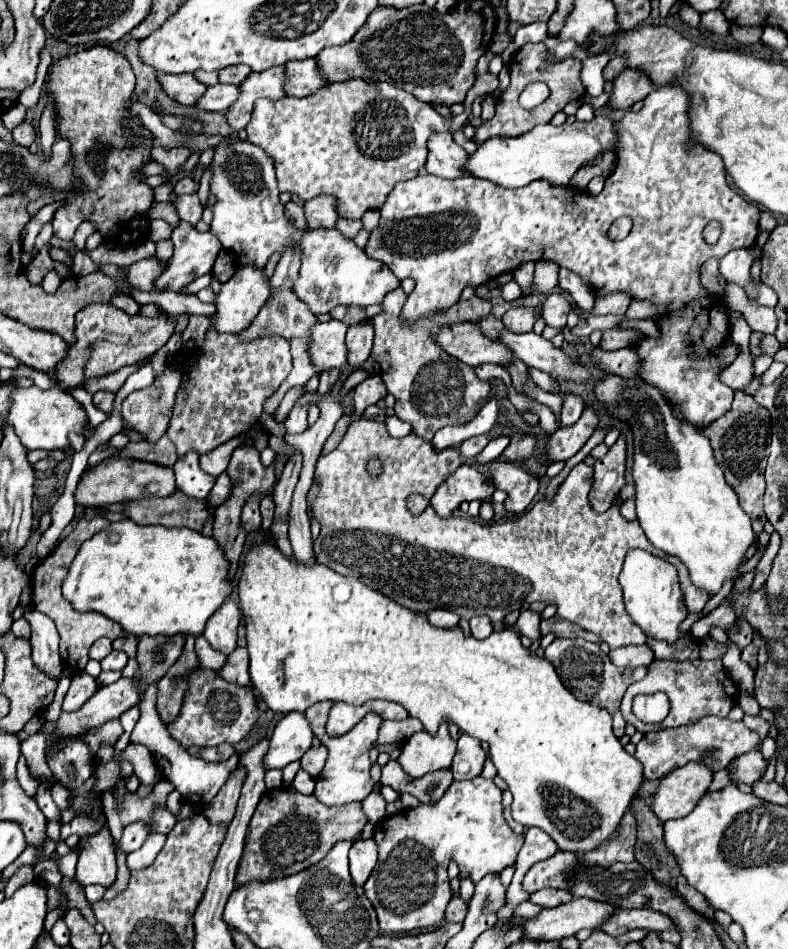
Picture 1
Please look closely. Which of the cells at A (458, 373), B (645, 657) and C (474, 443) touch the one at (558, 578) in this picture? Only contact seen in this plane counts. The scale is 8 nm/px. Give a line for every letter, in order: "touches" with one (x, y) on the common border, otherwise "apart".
A: touches (420, 436)
B: touches (628, 644)
C: touches (460, 453)

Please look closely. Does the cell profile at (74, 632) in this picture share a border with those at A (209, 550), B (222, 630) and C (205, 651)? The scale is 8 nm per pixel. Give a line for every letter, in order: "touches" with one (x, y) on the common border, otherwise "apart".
A: touches (67, 575)
B: apart
C: apart

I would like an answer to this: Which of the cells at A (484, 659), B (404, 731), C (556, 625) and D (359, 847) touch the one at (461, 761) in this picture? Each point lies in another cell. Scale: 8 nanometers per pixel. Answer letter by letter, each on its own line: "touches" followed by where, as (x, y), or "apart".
A: touches (472, 736)
B: apart
C: apart
D: apart

